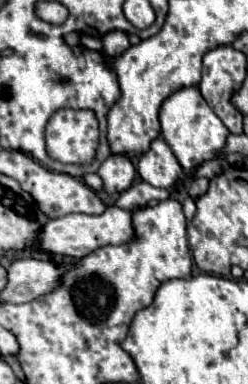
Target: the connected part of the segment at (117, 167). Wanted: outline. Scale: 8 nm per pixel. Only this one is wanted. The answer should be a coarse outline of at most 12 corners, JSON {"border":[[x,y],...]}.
{"border":[[113,153],[99,175],[107,193],[121,193],[135,181],[135,165]]}

